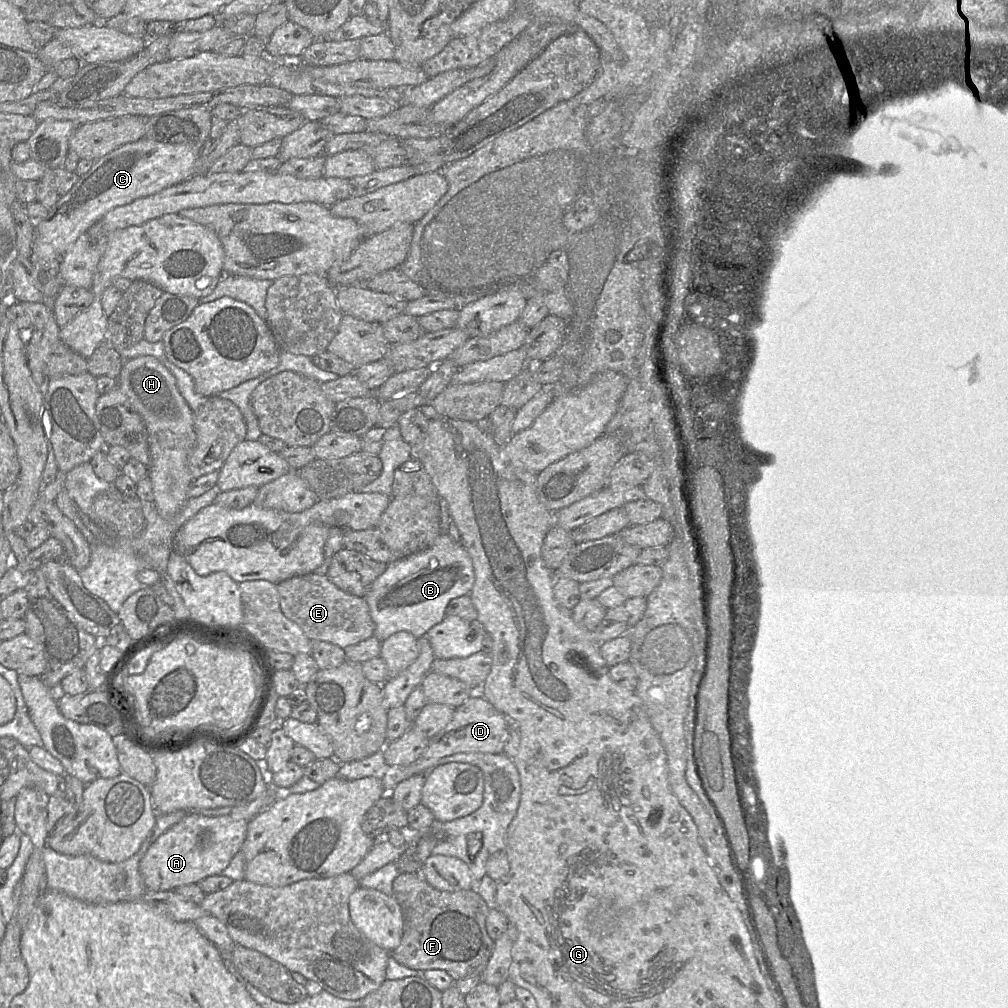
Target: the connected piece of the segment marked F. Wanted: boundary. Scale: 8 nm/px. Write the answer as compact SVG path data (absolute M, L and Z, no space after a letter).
M399 873L393 881L393 894L403 915L403 934L391 956L401 965L411 969L426 971L444 970L454 981L481 975L486 968L494 949L486 929L489 907L476 888L459 891L441 891L432 887L421 874Z

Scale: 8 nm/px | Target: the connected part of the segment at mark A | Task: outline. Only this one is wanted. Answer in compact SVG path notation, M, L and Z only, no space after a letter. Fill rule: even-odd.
M189 814L160 835L139 863L145 886L151 891L174 890L199 883L209 876L221 875L232 858L241 851L247 834L248 820L234 819L229 814L204 816Z

